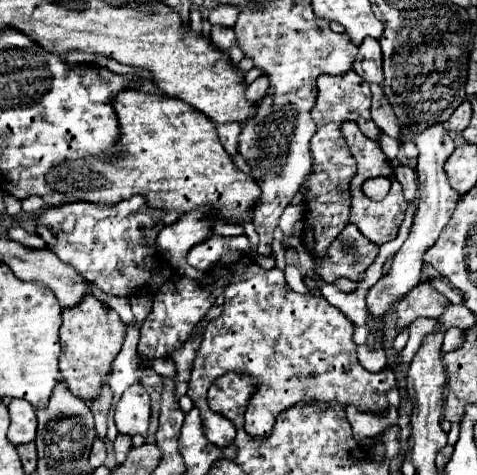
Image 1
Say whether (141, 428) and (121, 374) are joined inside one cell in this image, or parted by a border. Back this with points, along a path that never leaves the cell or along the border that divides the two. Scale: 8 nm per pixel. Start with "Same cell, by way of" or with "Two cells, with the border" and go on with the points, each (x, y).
Two cells, with the border (112, 409), (115, 408), (117, 402), (120, 400), (120, 397), (122, 397), (124, 391), (128, 389), (128, 387), (131, 387), (132, 385), (141, 382)

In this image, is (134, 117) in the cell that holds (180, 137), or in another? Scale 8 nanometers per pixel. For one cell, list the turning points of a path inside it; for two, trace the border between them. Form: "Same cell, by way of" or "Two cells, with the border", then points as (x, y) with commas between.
Same cell, by way of (158, 123)

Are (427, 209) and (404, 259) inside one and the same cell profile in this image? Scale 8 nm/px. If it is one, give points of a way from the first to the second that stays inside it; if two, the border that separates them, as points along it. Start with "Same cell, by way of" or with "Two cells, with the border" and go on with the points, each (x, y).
Same cell, by way of (421, 234)

